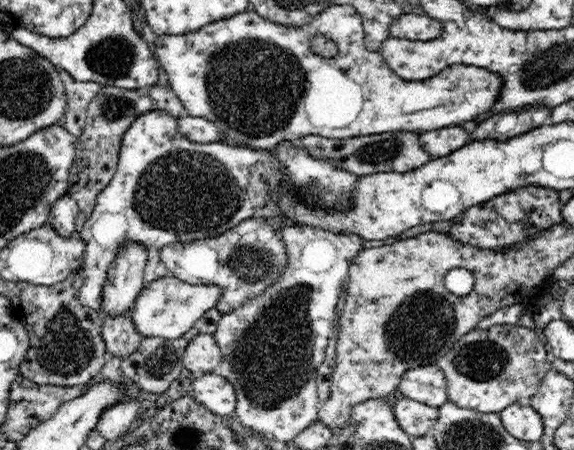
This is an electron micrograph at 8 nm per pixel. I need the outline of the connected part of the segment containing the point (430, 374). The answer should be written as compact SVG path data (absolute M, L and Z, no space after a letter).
M428 363L402 375L398 394L434 408L449 401L445 373L437 365Z

